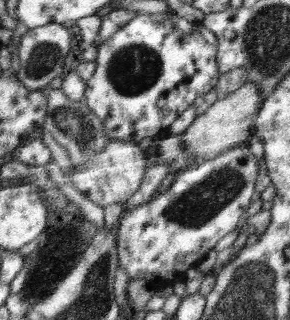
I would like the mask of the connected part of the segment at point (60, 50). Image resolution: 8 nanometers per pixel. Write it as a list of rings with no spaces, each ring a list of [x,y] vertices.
[[[48,24],[43,28],[30,29],[21,37],[18,44],[20,57],[19,71],[16,75],[27,89],[36,91],[49,87],[55,77],[63,76],[64,59],[71,49],[71,35],[61,24]]]

